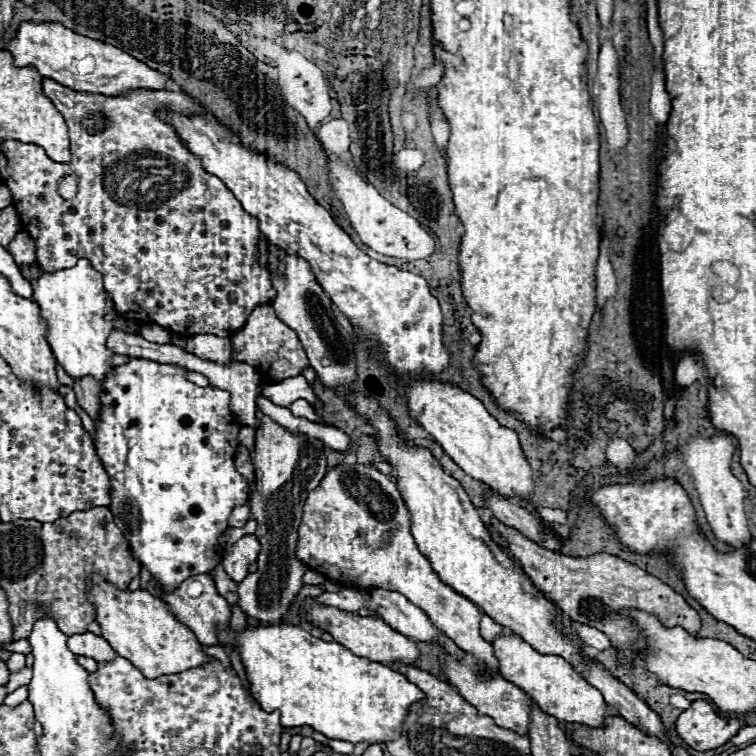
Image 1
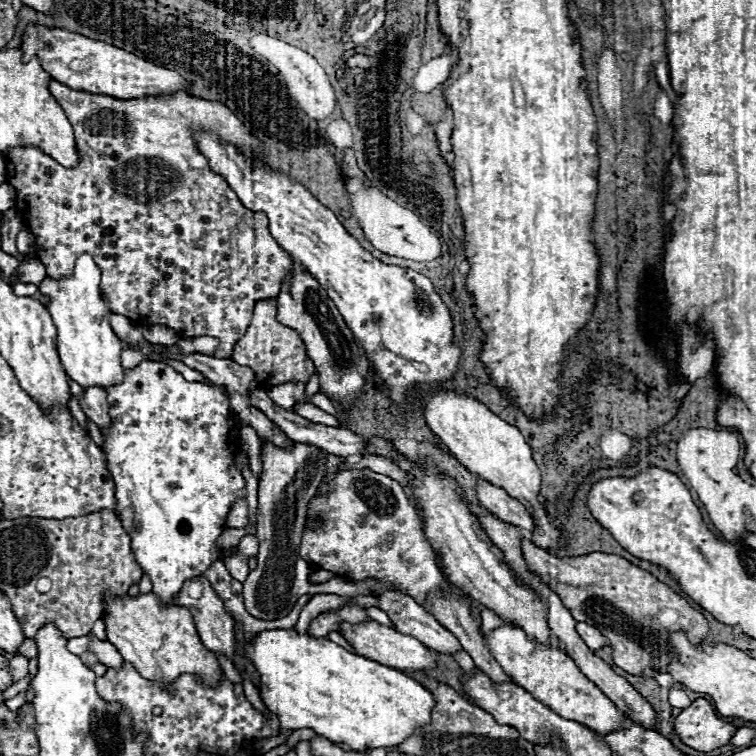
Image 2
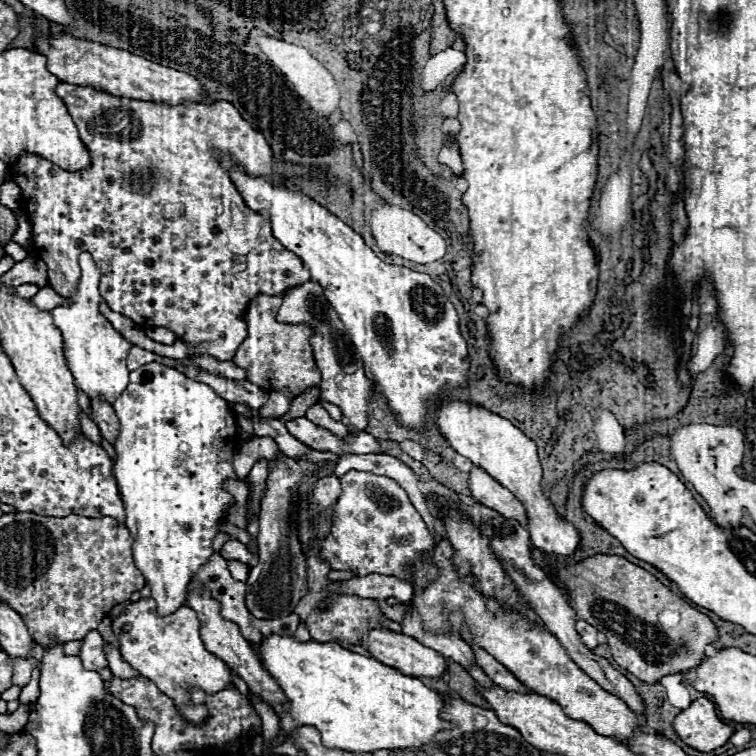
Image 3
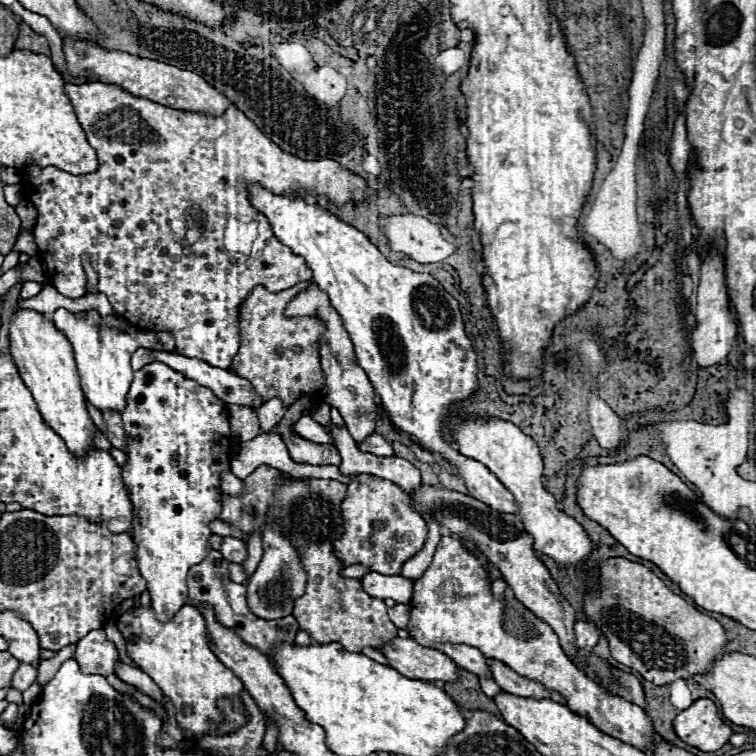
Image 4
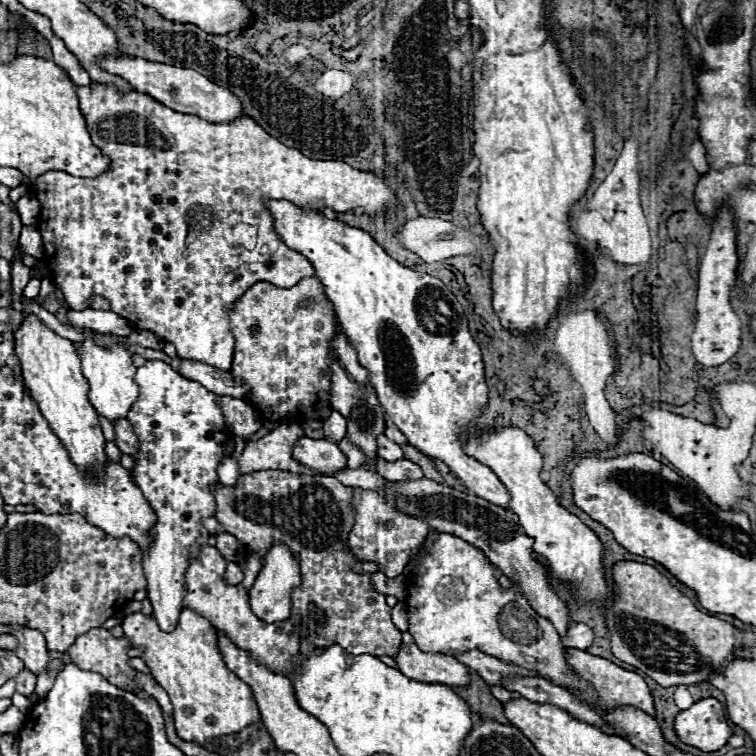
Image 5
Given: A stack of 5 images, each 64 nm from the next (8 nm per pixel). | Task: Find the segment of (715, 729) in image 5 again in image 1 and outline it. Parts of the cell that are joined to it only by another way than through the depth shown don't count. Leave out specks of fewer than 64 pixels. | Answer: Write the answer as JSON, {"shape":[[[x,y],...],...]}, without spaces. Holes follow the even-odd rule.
{"shape":[[[696,700],[688,710],[684,710],[676,720],[676,730],[680,738],[694,750],[714,750],[726,744],[738,730],[744,726],[744,720],[720,716],[712,710],[706,700]]]}

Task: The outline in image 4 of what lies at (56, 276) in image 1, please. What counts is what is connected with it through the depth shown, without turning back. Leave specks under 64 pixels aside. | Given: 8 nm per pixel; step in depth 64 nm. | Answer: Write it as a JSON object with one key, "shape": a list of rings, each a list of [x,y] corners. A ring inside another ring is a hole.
{"shape":[[[86,256],[82,258],[82,264],[84,264],[84,272],[86,272],[86,294],[98,294],[98,290],[96,290],[98,276],[96,276],[96,272],[92,270],[92,266],[90,266],[90,262],[86,260]],[[58,308],[52,314],[52,322],[68,342],[72,344],[74,362],[80,376],[80,386],[84,390],[84,396],[90,404],[94,404],[98,410],[116,410],[120,412],[126,404],[126,394],[130,390],[132,382],[132,368],[130,368],[130,356],[136,348],[154,346],[158,342],[154,332],[138,332],[138,334],[122,334],[116,328],[98,326],[102,322],[102,316],[96,310],[86,312],[68,312],[66,308]]]}

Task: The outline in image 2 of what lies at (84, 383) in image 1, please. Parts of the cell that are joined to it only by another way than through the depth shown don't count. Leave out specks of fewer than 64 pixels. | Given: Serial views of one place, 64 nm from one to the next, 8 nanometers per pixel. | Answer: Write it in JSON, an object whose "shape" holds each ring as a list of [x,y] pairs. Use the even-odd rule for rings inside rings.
{"shape":[[[88,386],[84,388],[84,394],[80,398],[80,406],[84,414],[98,426],[98,428],[108,428],[110,426],[110,416],[108,416],[108,402],[106,402],[106,390],[98,386]]]}

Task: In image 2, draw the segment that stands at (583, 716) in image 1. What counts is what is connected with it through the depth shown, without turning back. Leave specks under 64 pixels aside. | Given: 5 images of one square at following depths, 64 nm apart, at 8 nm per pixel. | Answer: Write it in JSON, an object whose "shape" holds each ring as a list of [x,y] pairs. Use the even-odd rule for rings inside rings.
{"shape":[[[510,624],[500,626],[484,640],[488,642],[490,652],[498,660],[498,664],[502,664],[502,670],[512,678],[512,682],[526,688],[526,692],[530,692],[536,700],[542,700],[542,704],[546,704],[558,716],[586,724],[590,730],[600,734],[608,734],[626,726],[626,714],[620,712],[596,684],[582,676],[582,672],[566,652],[538,646],[534,640],[526,638],[524,630]]]}

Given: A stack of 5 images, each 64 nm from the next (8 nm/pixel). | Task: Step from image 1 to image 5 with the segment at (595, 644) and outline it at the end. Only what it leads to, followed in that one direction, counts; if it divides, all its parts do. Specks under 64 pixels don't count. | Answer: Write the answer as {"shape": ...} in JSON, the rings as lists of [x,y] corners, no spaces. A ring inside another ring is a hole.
{"shape":[[[574,624],[562,640],[566,648],[578,648],[578,650],[586,650],[592,642],[594,642],[594,632],[586,624]]]}

